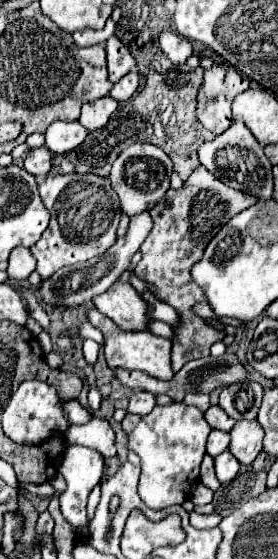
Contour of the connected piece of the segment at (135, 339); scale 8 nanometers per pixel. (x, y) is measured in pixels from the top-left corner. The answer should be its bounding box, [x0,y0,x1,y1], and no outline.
[88,310,174,380]

